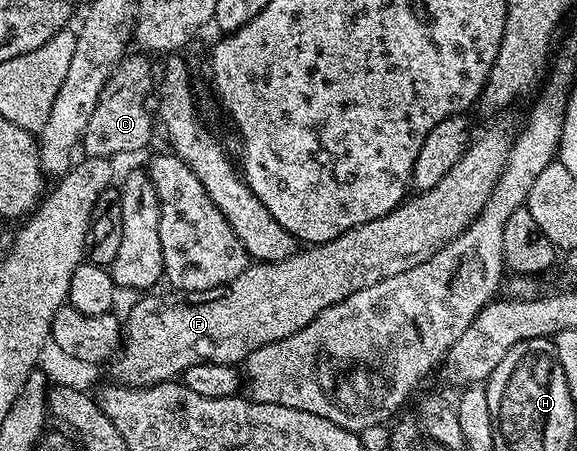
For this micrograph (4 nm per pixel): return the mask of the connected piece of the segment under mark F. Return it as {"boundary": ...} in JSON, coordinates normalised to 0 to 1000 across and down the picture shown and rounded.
{"boundary":[[[858,282],[853,290],[841,293],[825,317],[821,310],[811,324],[806,341],[792,357],[792,366],[785,366],[778,375],[778,384],[771,384],[771,392],[764,392],[764,401],[757,401],[757,410],[750,419],[714,430],[704,446],[683,459],[667,481],[653,481],[653,490],[633,490],[633,499],[619,499],[570,534],[527,545],[523,552],[513,554],[511,563],[501,568],[499,574],[480,574],[475,583],[437,581],[402,627],[374,636],[371,645],[314,645],[295,650],[296,654],[255,650],[246,659],[236,661],[241,665],[229,676],[220,707],[217,698],[217,758],[196,796],[199,831],[206,838],[201,843],[222,858],[246,858],[253,863],[265,856],[267,849],[286,849],[302,843],[305,836],[315,834],[317,823],[328,818],[329,812],[341,809],[343,805],[419,807],[445,772],[458,769],[468,761],[478,761],[508,738],[515,738],[522,729],[529,729],[529,721],[536,721],[536,712],[542,712],[563,685],[598,667],[598,659],[612,659],[612,650],[626,650],[626,641],[640,641],[640,632],[653,632],[653,623],[667,623],[667,614],[688,614],[688,605],[702,605],[702,596],[716,596],[716,588],[730,588],[737,579],[744,579],[744,570],[750,570],[750,561],[771,552],[771,543],[778,543],[794,525],[834,472],[834,463],[841,463],[841,450],[847,446],[847,432],[854,428],[854,415],[861,410],[872,384],[872,370],[877,366],[879,350],[886,339],[887,315],[887,302],[884,297],[879,302],[875,284]]]}

